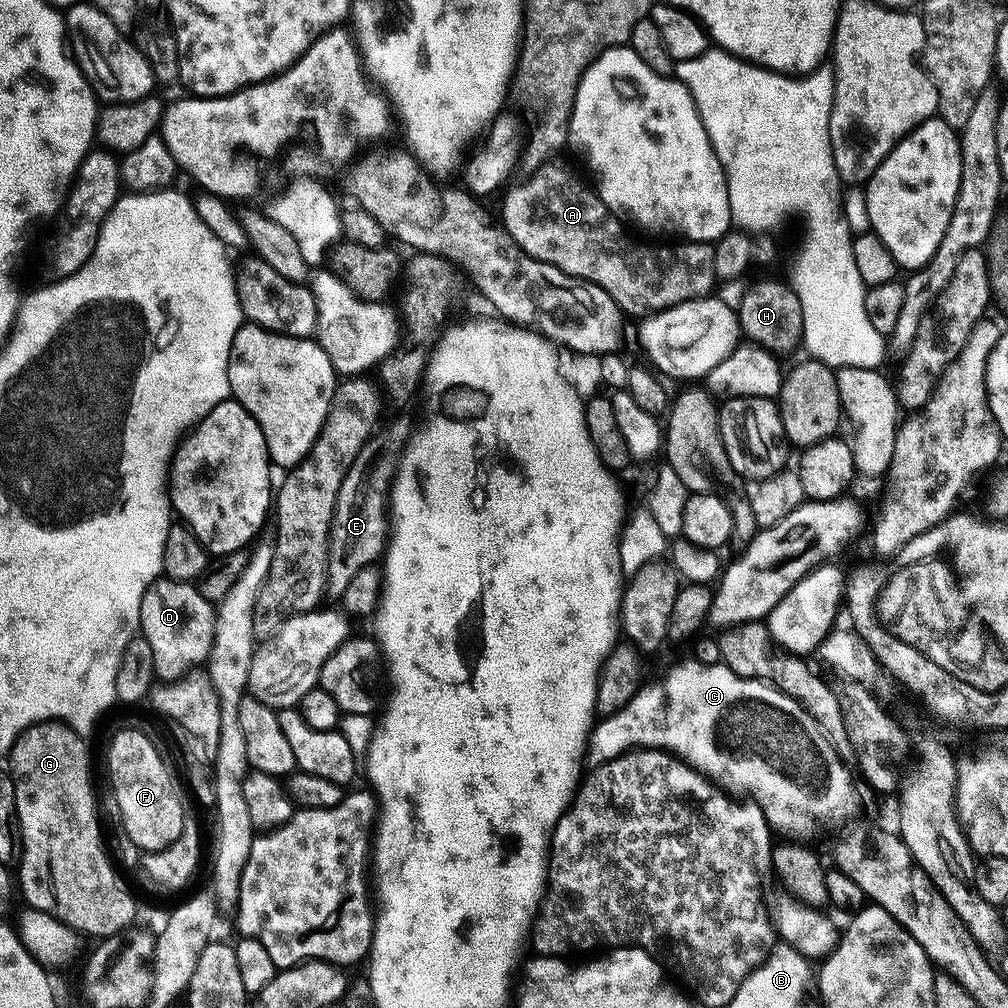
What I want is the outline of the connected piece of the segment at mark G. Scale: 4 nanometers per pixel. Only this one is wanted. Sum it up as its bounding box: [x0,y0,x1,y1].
[10,722,136,938]

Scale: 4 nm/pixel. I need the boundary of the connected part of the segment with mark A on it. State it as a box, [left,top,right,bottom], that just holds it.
[503,162,718,318]

